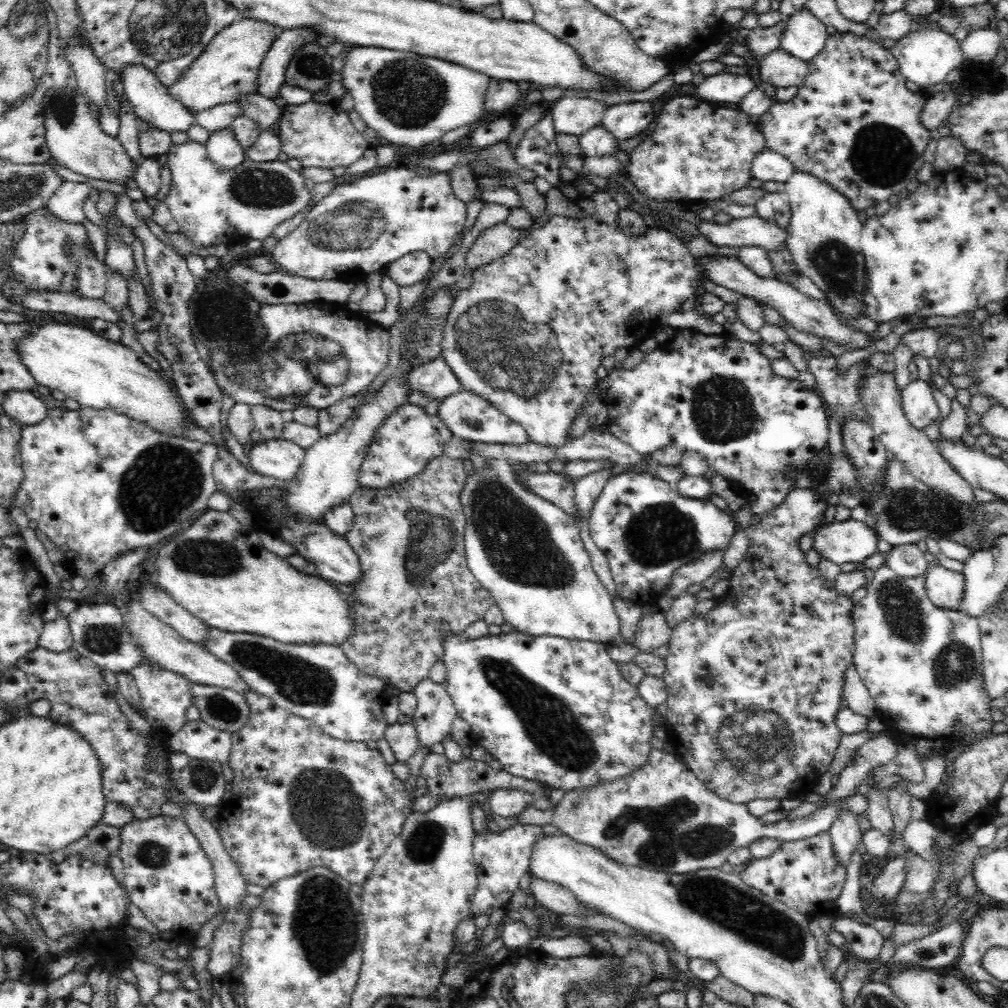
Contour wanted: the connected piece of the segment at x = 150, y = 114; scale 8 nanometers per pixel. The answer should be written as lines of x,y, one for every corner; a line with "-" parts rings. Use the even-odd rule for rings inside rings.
127,65
120,73
119,80
123,84
123,92
130,104
134,106
135,115
148,122
152,127
166,133
180,131
186,133
188,128
195,124
194,113
188,111
182,103
174,101
168,93
166,87
158,80
158,77
144,67
144,65

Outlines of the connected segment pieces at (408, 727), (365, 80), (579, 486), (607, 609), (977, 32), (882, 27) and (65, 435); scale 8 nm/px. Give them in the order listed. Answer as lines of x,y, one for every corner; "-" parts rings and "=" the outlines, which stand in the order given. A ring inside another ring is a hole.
413,720
411,722
396,722
388,725
384,738
388,740
392,751
394,751
396,762
406,763
406,760
413,756
420,747
415,722
=
376,46
352,47
350,52
348,52
344,58
344,66
341,75
342,79
340,82
346,89
346,92
350,93
353,98
353,110
360,114
360,118
364,121
367,130
378,133
378,135
384,137
386,140
390,141
390,143
399,145
400,148
406,146
418,150
425,145
434,142
434,140
440,140
444,134
451,130
465,125
469,126
476,121
480,114
484,115
486,113
484,112
484,94
486,94
486,88
488,88
488,81
491,80
484,74
480,74
461,65
456,65
455,63
445,62
438,58
420,56
411,51
389,50
386,48
378,48
=
602,463
600,471
582,476
575,482
576,490
574,490
574,493
576,493
576,496
574,496
574,499
576,499
576,507
578,507
578,517
584,517
584,519
590,517
596,498
600,497
606,482
613,477
610,466
=
482,456
482,459
485,461
484,469
477,470
472,466
473,472
470,475
468,474
464,488
462,488
460,492
459,500
466,520
463,544
465,558
470,572
476,577
476,581
490,593
490,599
492,599
492,603
500,609
500,612
504,616
504,621
508,623
514,631
526,633
527,635
553,636
579,641
602,642
607,645
611,643
612,638
618,634
620,628
618,616
615,614
612,599
610,599
611,594
604,584
600,582
600,577
593,569
590,554
581,540
578,527
575,525
575,520
564,513
562,508
548,503
548,501
544,501
544,499
532,493
532,490
524,485
524,475
530,472
528,464
522,464
514,460
506,460
505,458
492,458
491,456
=
989,27
972,30
960,48
967,62
988,64
1001,48
998,32
=
905,10
882,15
875,28
869,28
865,23
858,23
858,28
854,28
854,34
869,37
872,41
880,38
897,40
903,38
914,26
913,18
=
50,407
46,418
42,422
30,426
22,425
18,452
20,453
24,476
11,501
10,509
18,507
26,513
29,520
36,521
37,529
42,530
50,541
52,541
52,544
55,544
62,550
62,554
66,555
62,564
67,568
68,572
73,577
84,576
87,581
94,574
101,572
108,560
118,557
121,553
139,547
148,547
150,544
156,544
158,540
162,540
162,538
166,538
170,534
176,536
178,530
182,530
195,517
207,510
208,500
216,491
212,466
214,460
216,460
218,449
216,449
214,444
162,435
156,433
156,431
152,431
144,423
132,420
122,414
116,414
112,410
94,410
88,407
69,410

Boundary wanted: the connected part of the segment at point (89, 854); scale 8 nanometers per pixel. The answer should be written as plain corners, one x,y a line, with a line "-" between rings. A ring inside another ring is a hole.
94,825
82,838
78,838
76,842
71,842
62,849
60,855
68,855
75,852
96,864
106,866
108,864
108,856
117,854
118,850
118,834
120,829
112,826

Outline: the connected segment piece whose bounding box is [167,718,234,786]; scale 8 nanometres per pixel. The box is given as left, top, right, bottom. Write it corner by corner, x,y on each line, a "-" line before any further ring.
199,718
181,726
167,746
170,752
184,752
190,759
218,761
228,786
232,782
234,773
229,760
233,742
230,732
220,731

